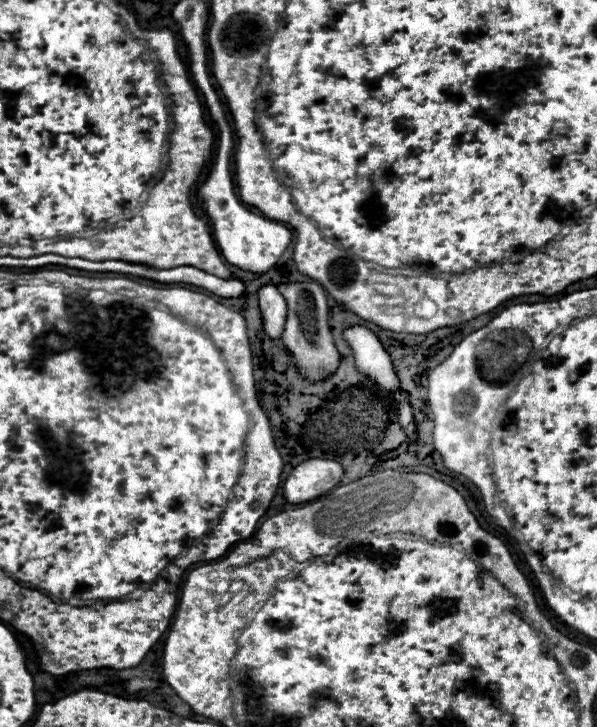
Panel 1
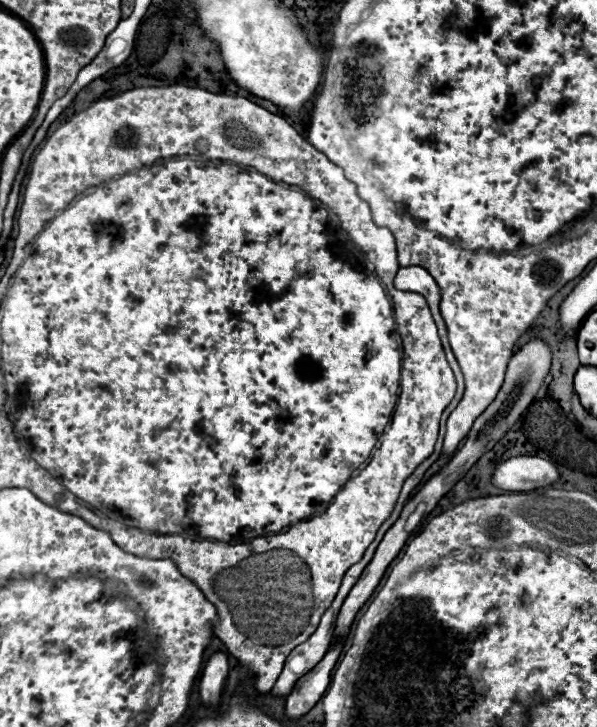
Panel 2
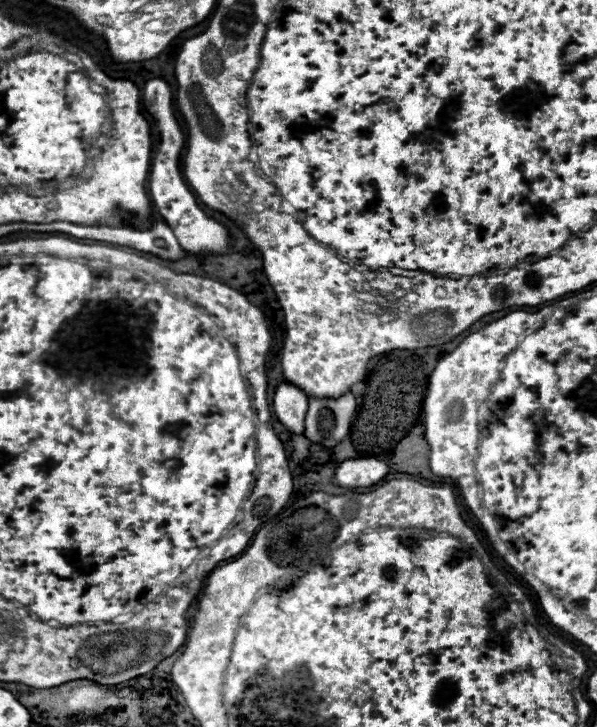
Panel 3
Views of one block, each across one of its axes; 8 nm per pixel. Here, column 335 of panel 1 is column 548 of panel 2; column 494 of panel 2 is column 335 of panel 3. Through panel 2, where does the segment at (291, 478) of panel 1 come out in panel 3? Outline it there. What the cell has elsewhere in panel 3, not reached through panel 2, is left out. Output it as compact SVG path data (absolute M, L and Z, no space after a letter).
M348 458L334 472L334 484L342 488L372 486L388 476L390 468L376 458Z

